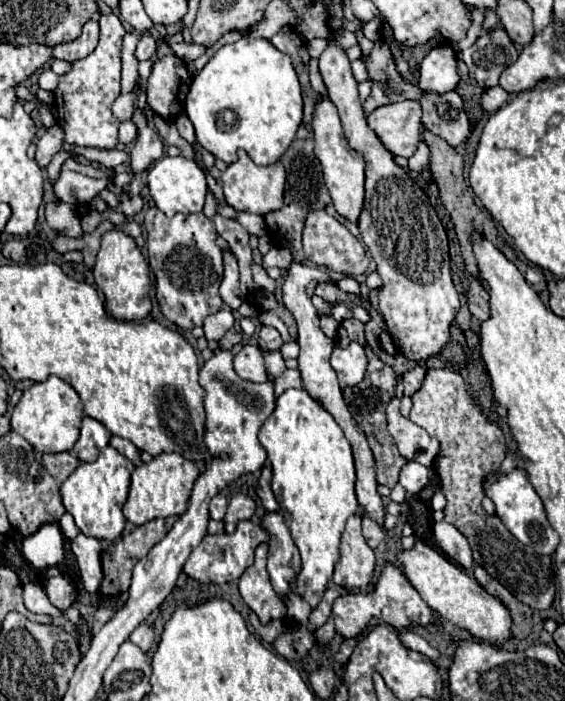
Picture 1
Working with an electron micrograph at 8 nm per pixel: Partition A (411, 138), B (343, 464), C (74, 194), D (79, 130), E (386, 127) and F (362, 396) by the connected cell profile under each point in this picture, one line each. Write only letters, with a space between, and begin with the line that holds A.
A E
B
C
D
F

